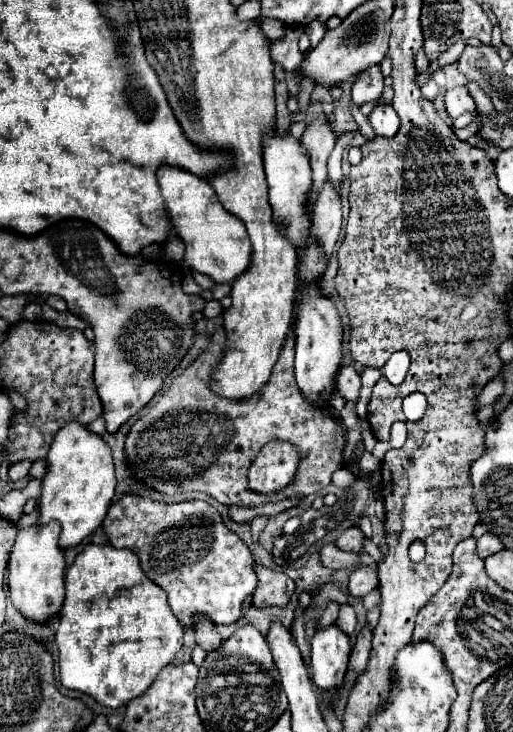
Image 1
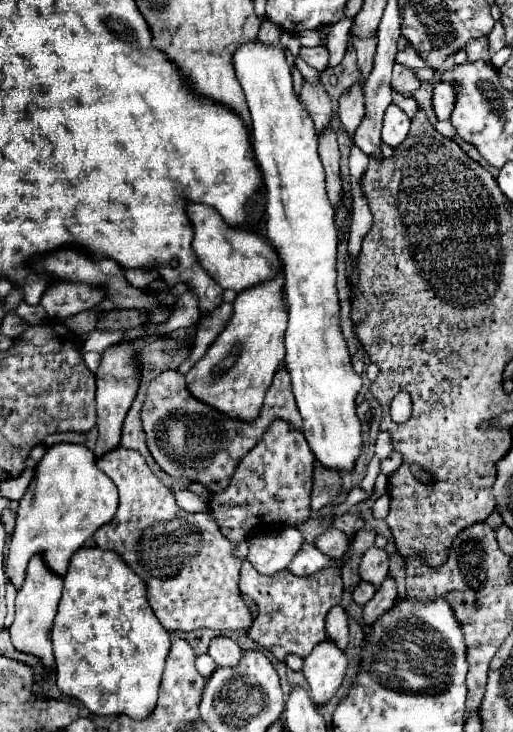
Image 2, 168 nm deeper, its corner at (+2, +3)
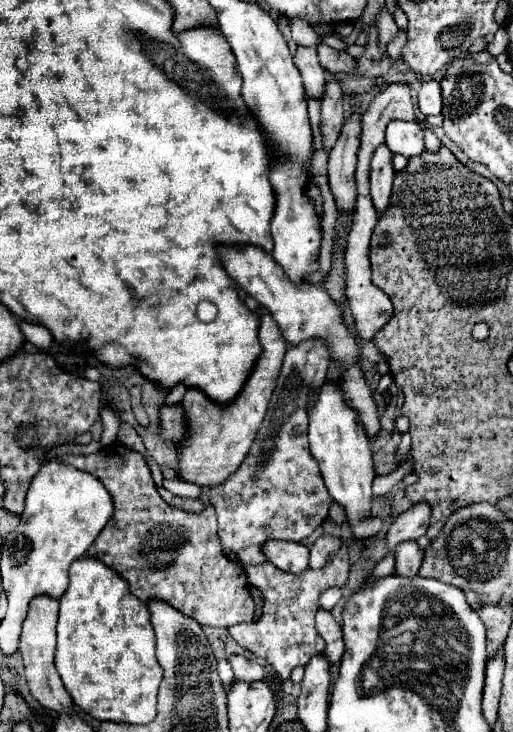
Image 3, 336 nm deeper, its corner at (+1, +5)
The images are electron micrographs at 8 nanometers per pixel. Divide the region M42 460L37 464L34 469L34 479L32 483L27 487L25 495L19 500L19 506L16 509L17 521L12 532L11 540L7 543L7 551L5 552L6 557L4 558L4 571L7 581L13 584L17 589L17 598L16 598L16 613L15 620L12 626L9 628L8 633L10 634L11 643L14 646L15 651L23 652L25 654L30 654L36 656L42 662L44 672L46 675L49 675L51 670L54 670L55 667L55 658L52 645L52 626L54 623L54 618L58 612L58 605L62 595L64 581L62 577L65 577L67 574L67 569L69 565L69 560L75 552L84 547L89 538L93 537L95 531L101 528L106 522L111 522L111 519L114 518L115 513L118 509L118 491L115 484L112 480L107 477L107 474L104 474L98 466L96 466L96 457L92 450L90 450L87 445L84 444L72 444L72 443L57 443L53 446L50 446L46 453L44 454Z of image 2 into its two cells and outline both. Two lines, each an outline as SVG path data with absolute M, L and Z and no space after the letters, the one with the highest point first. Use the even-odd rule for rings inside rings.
M57 443L44 455L34 469L32 483L18 501L15 530L5 552L5 577L17 591L26 578L29 561L36 556L51 572L65 577L71 556L84 547L97 529L111 522L118 509L116 486L96 466L95 454L87 445Z
M36 556L31 559L27 567L26 578L17 592L15 620L8 630L15 651L39 658L46 675L54 670L56 663L52 645L52 626L58 612L63 587L62 577L47 569L40 557Z

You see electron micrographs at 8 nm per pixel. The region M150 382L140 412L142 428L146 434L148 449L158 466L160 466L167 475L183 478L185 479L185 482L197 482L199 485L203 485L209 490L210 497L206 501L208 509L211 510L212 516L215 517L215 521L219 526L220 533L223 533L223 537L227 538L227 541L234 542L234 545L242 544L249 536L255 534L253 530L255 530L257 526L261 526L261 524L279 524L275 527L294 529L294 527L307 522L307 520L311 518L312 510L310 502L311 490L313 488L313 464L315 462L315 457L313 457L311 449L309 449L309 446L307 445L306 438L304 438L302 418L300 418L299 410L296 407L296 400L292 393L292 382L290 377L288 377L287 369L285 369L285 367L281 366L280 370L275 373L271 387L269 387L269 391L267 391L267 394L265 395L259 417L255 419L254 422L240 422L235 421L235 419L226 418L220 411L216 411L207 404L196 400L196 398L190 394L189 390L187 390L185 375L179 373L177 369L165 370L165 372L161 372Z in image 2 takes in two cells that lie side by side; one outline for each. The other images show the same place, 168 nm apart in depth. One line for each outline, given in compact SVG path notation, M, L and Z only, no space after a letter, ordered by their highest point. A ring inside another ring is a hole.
M283 366L275 373L259 417L254 422L226 418L220 411L196 400L187 390L185 375L177 369L165 370L150 382L140 417L151 455L167 475L183 478L185 482L197 482L205 486L209 493L229 487L237 465L259 442L273 420L283 419L294 428L302 429L302 418L292 393L292 382Z
M283 419L273 420L259 442L237 465L229 487L210 493L206 501L223 537L234 545L242 544L261 524L279 524L275 527L294 529L307 522L312 516L314 462L302 429L294 428Z

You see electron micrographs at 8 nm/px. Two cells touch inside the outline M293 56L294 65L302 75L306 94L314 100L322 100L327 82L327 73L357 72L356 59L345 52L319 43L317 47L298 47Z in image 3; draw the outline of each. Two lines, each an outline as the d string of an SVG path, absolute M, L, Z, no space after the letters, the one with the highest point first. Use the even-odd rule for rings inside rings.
M319 43L316 50L320 65L327 73L335 75L346 72L354 75L357 72L356 59L349 56L346 51L335 50L323 43Z
M298 47L293 56L294 65L302 75L306 94L314 100L322 100L327 82L327 71L322 68L316 47Z

